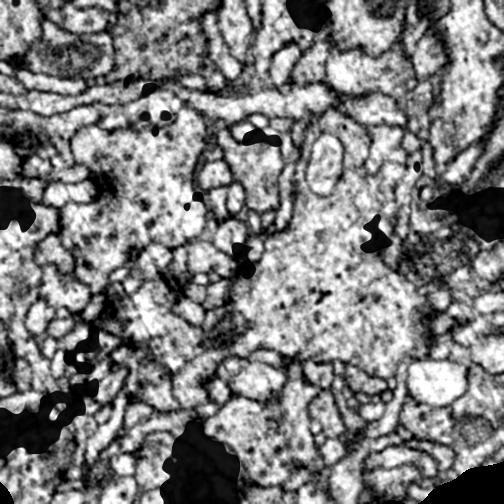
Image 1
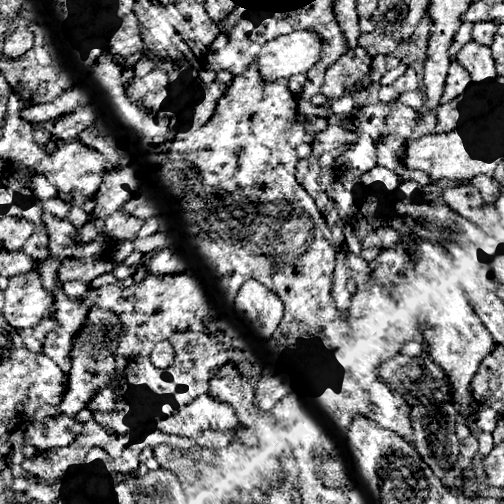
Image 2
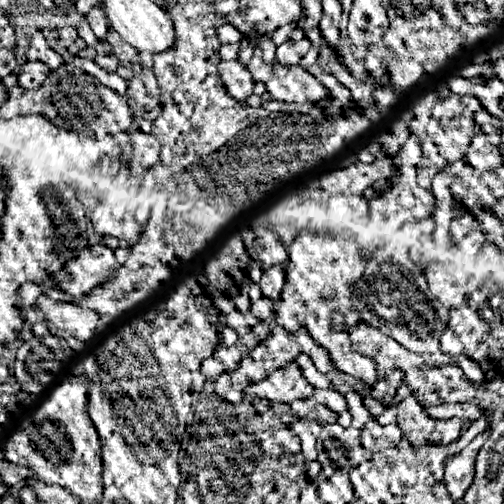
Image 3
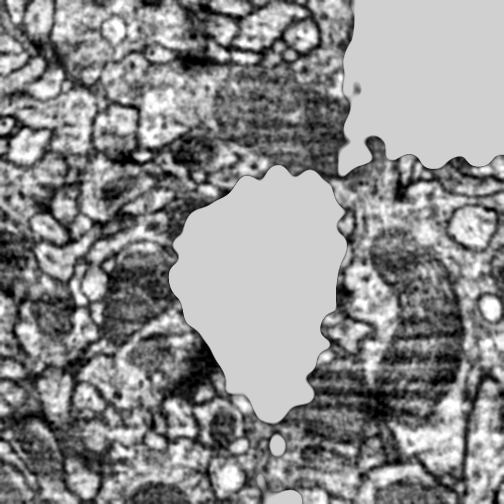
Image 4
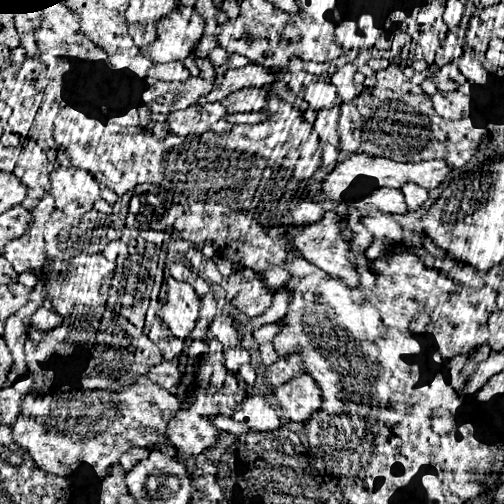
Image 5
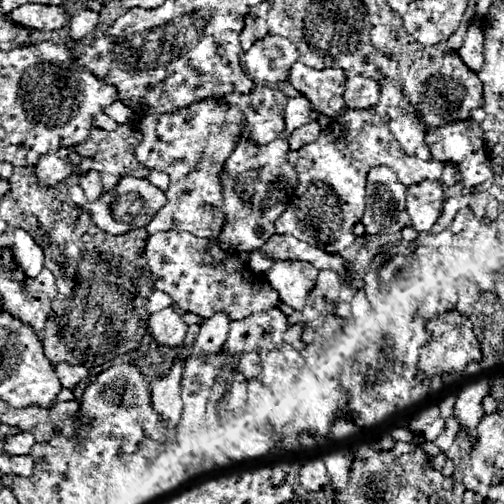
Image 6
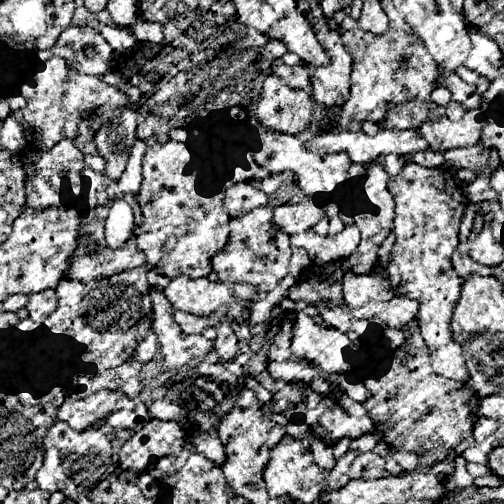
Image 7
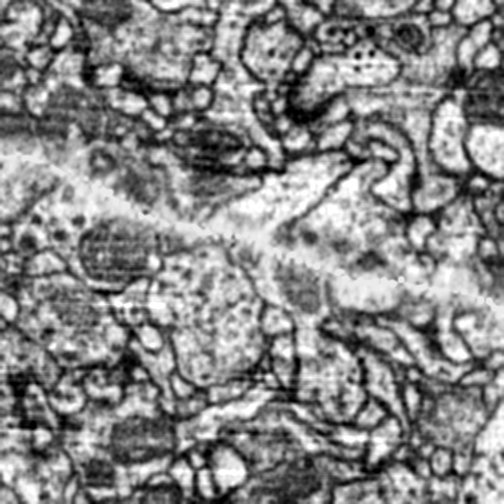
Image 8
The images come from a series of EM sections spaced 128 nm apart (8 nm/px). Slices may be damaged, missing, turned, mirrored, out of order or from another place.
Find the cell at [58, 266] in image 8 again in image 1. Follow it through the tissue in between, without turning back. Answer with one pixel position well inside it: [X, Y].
[49, 250]

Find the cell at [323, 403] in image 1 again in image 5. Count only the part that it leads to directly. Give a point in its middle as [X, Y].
[174, 72]

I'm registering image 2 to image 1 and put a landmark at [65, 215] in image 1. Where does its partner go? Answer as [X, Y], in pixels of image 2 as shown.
[53, 365]

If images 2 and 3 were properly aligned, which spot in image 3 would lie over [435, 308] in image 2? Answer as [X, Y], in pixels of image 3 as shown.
[23, 295]

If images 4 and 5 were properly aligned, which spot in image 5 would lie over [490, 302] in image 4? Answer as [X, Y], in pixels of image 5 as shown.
[413, 402]

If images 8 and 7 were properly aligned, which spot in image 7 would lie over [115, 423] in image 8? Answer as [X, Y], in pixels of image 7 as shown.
[69, 135]

